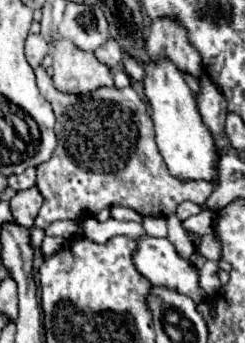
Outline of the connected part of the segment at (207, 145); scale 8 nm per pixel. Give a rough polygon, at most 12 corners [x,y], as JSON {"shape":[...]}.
{"shape":[[148,61],[156,143],[180,181],[216,183],[220,155],[184,75]]}

